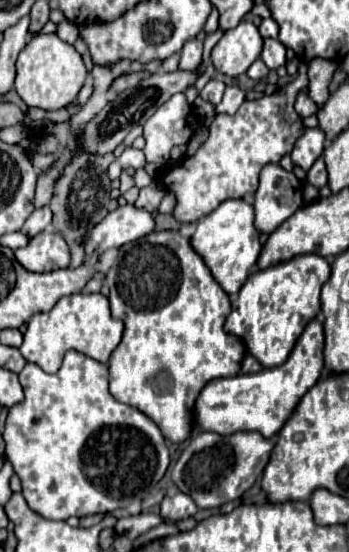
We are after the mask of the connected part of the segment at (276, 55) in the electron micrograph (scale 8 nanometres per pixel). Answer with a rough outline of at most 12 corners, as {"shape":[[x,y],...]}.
{"shape":[[265,39],[261,61],[269,69],[285,65],[287,49]]}

